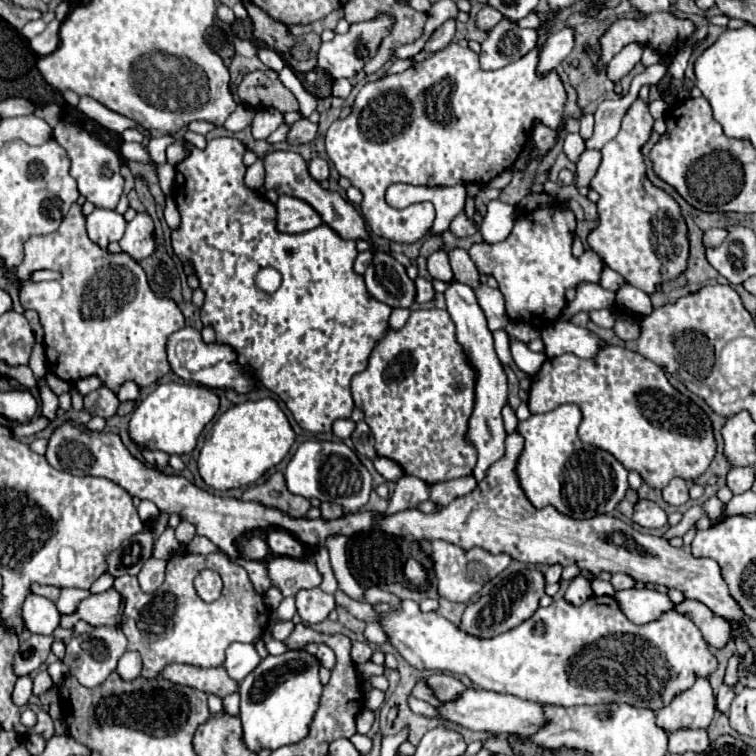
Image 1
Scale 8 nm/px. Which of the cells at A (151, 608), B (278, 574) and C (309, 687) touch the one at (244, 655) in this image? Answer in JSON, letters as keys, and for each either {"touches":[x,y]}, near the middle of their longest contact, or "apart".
{"A":{"touches":[232,643]},"B":"apart","C":{"touches":[251,671]}}

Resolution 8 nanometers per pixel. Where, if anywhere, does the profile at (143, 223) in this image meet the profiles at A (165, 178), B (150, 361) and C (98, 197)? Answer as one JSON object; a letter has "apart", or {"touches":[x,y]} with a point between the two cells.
{"A":"apart","B":{"touches":[130,256]},"C":"apart"}

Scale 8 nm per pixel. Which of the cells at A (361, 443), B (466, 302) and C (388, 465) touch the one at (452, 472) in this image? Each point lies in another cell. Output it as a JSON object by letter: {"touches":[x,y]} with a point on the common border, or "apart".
{"A":{"touches":[373,437]},"B":{"touches":[473,388]},"C":{"touches":[393,461]}}

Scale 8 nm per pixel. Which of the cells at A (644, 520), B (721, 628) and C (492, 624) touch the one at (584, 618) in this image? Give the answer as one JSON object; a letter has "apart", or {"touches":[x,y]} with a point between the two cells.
{"A":"apart","B":{"touches":[692,623]},"C":{"touches":[499,633]}}

